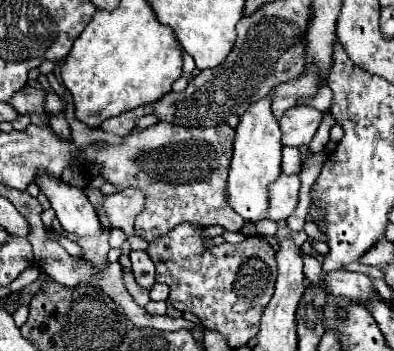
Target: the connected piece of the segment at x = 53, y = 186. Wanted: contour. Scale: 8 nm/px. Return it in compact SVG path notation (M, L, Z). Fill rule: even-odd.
M36 174L36 186L50 200L66 232L78 236L102 234L96 210L88 202L84 190L66 184L62 178L52 178L52 174Z

